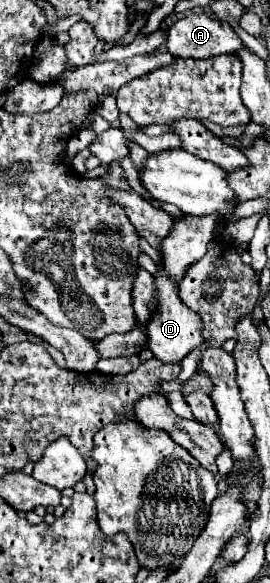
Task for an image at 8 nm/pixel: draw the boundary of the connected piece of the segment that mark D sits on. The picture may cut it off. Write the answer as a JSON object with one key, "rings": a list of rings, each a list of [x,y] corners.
{"rings":[[[160,261],[156,265],[156,275],[154,275],[154,297],[156,297],[156,309],[146,325],[148,329],[148,347],[152,349],[154,357],[166,363],[176,363],[182,361],[192,347],[200,345],[204,341],[202,337],[202,317],[196,311],[186,309],[186,305],[180,303],[178,297],[178,287],[172,283],[170,275],[164,269],[164,263]]]}

